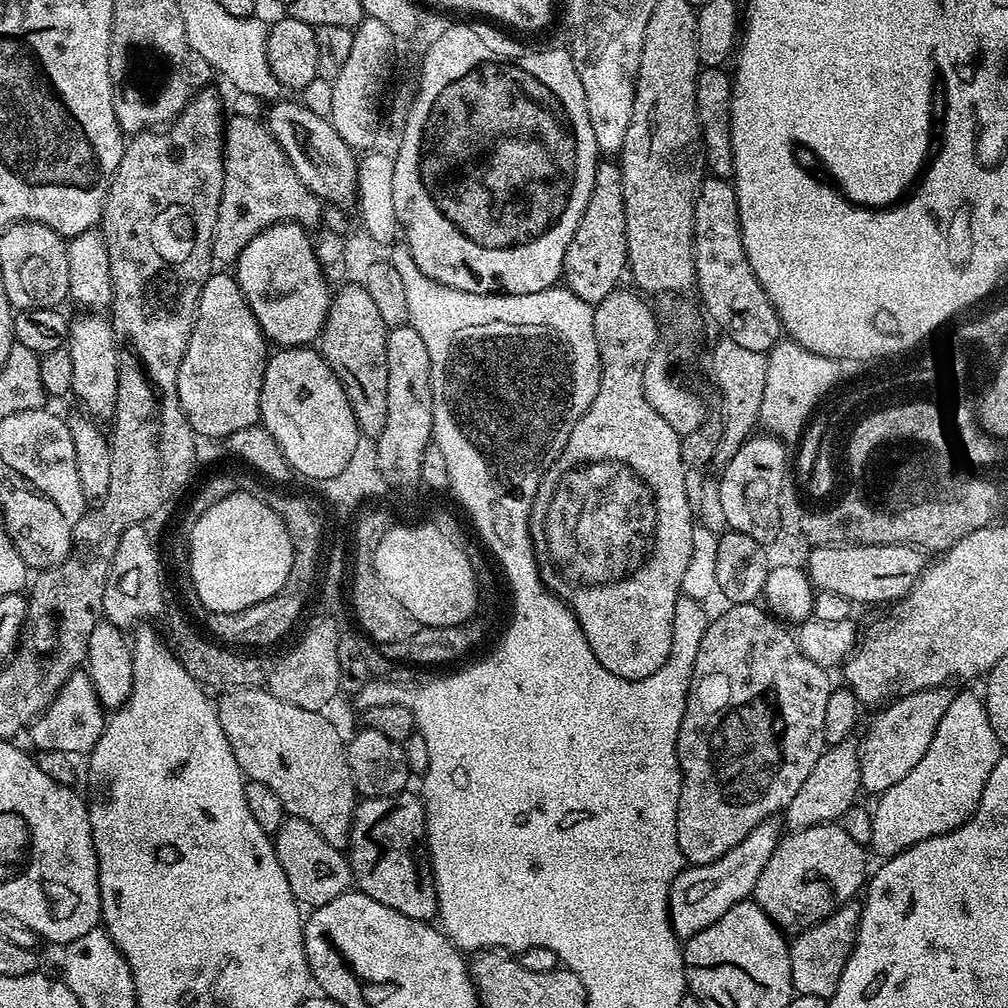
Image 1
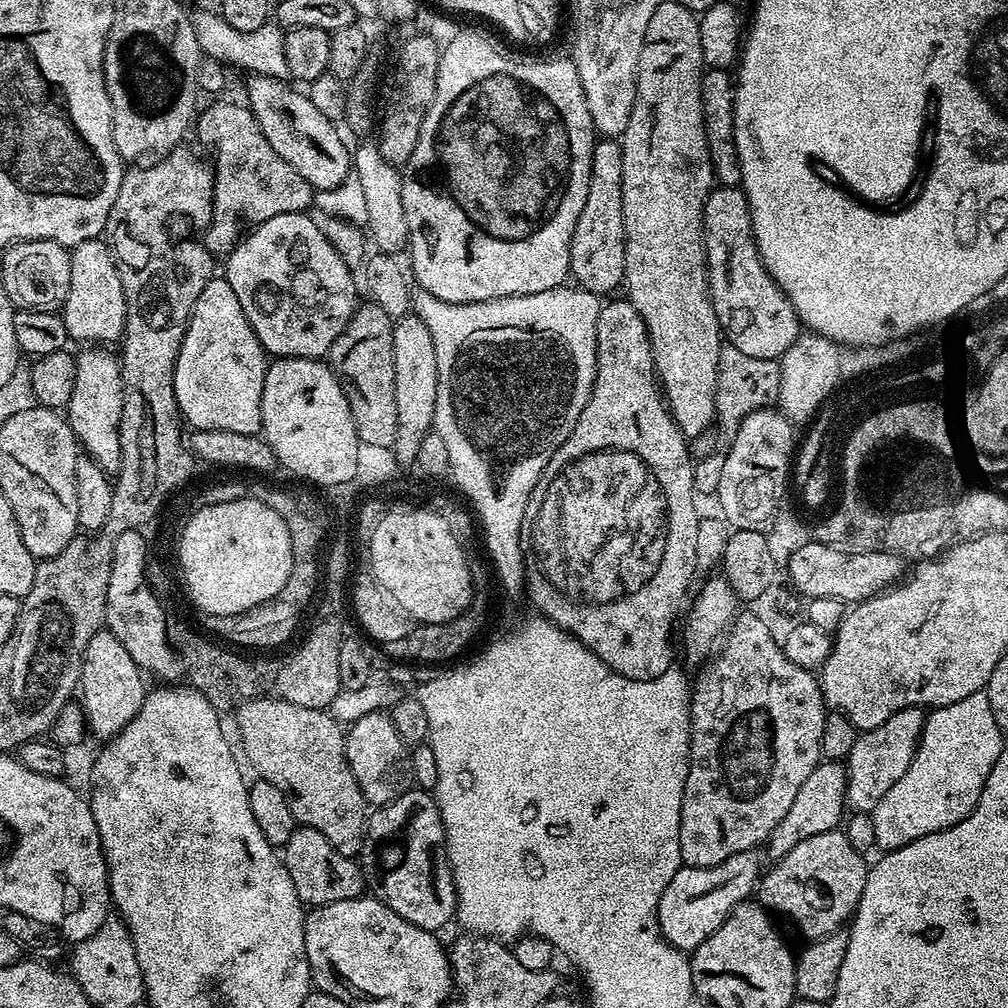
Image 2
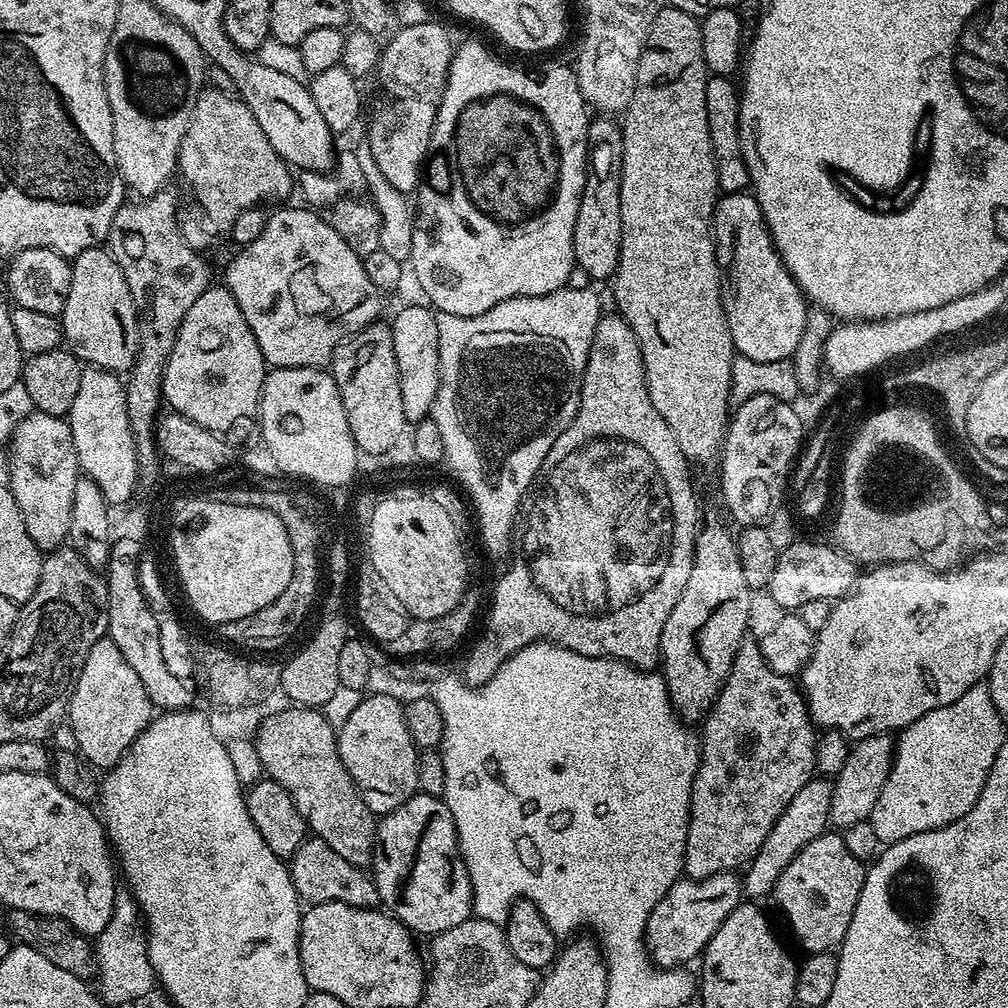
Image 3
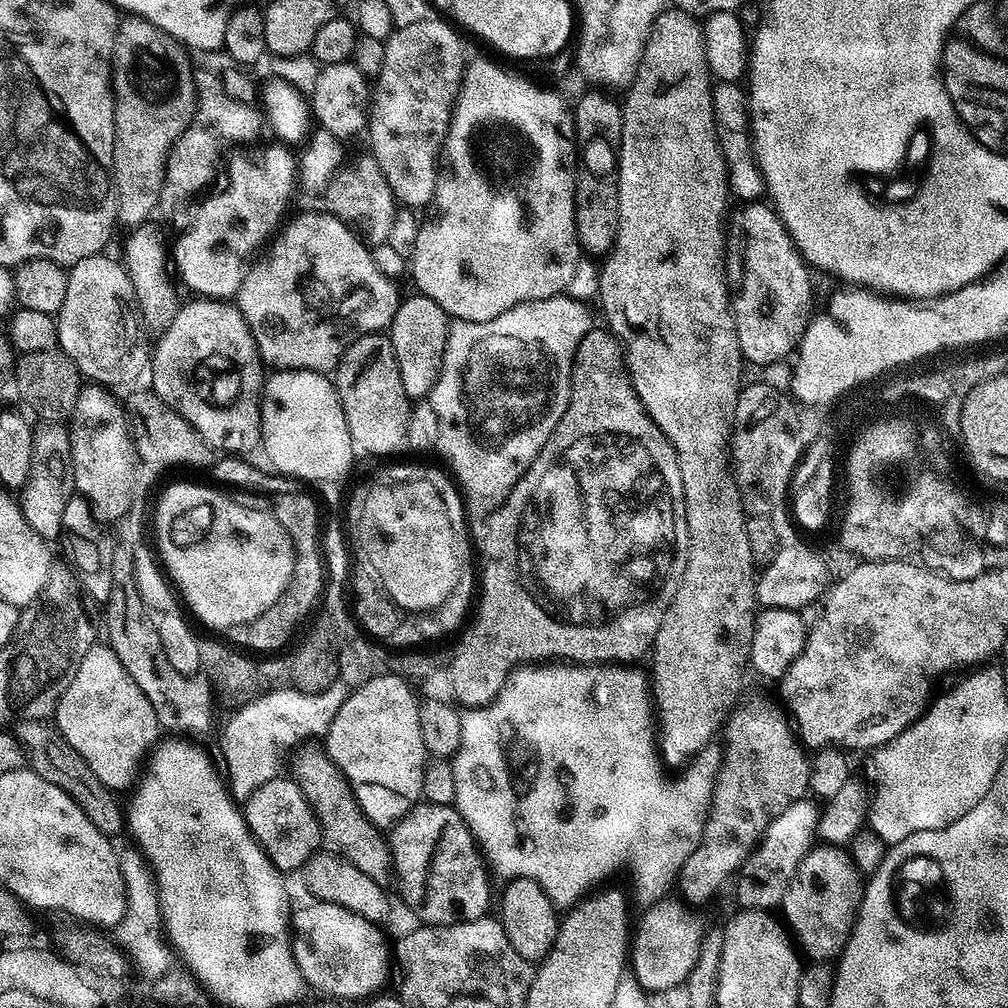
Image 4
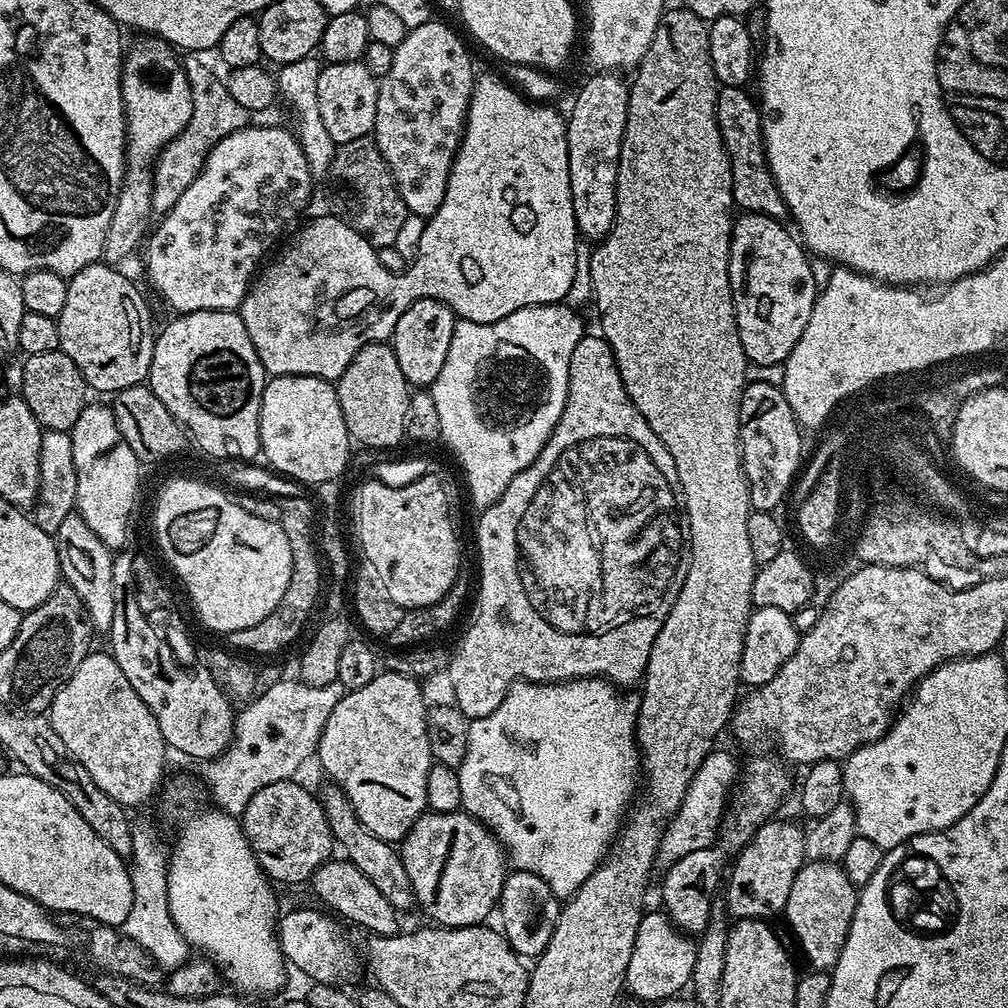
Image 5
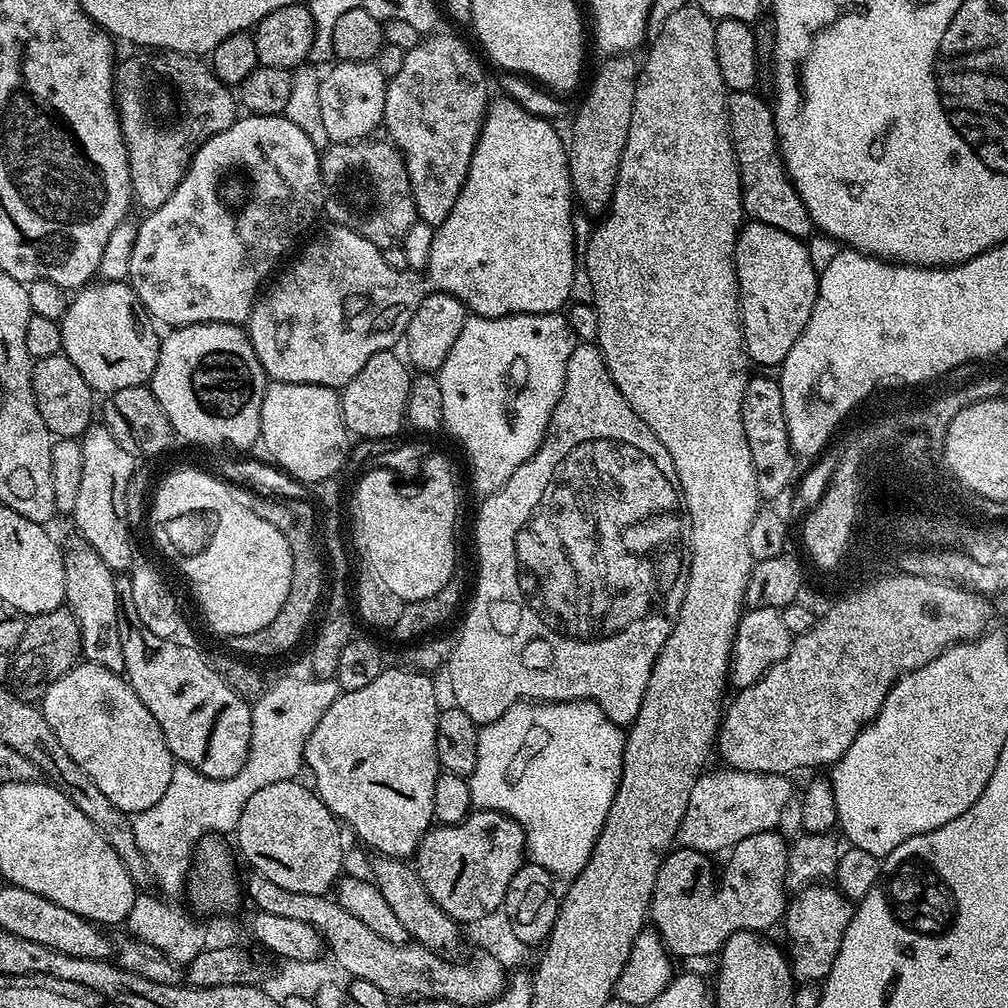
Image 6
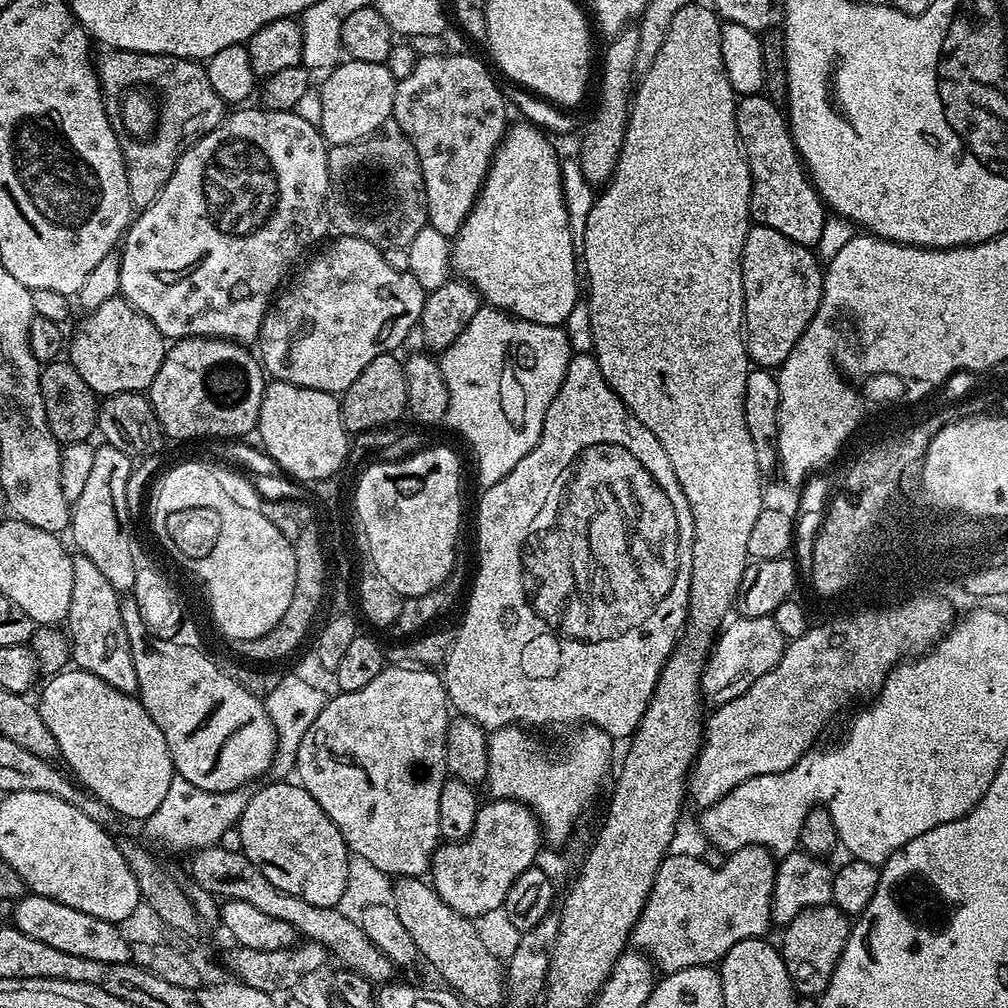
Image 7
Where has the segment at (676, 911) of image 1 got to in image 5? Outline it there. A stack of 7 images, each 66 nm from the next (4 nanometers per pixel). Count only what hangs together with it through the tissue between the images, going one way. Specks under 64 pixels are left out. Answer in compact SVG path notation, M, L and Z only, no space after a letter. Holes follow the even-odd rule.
M657 910L647 911L641 917L638 932L635 935L634 950L625 976L625 989L638 999L653 1004L671 999L683 987L691 983L693 966L696 962L696 946L671 921L667 913Z

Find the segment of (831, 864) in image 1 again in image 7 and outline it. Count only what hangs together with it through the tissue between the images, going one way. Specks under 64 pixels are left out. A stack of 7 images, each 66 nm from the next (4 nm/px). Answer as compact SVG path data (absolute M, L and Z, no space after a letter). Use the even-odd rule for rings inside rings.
M832 904L806 909L783 929L784 941L779 941L778 951L790 974L792 986L801 997L823 996L842 958L842 950L848 941L849 931L850 917Z

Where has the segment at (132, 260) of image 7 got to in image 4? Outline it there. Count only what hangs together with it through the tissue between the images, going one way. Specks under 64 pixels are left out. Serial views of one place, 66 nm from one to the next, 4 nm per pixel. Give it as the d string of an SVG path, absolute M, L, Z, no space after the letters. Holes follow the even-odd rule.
M276 142L273 143L257 160L248 160L245 164L238 165L232 181L228 184L228 189L206 201L197 210L196 221L177 238L174 264L175 267L177 264L181 276L192 294L199 294L210 300L228 300L235 297L246 265L253 259L257 249L267 245L277 229L281 227L282 221L285 219L284 211L287 210L288 203L292 200L292 190L294 194L294 189L298 184L298 160L295 155L292 157L287 152L289 151L287 147Z

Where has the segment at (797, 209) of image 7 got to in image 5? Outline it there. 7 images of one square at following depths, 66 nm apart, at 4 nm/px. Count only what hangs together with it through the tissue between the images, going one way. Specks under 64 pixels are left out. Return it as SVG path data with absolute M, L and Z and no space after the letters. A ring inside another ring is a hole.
M721 87L716 94L716 117L720 140L726 146L726 154L732 167L732 202L744 212L761 212L775 220L788 216L788 207L768 169L764 157L764 139L760 125L760 105L743 87Z

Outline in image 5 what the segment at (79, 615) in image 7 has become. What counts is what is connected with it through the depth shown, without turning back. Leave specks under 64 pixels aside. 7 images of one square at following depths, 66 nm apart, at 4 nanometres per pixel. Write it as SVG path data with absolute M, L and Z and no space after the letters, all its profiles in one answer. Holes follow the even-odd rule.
M73 510L66 518L62 518L62 526L54 533L61 577L78 594L88 623L97 633L106 634L110 630L110 622L114 622L114 570L112 569L113 549L106 547L102 538L86 526L80 513Z

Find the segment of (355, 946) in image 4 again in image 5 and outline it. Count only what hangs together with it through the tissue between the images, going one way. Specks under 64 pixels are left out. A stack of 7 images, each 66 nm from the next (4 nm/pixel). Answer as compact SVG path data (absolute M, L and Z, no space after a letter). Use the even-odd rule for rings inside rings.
M296 908L279 917L280 949L284 952L285 961L291 967L293 964L298 971L305 972L309 981L332 986L337 983L336 976L347 974L352 952L340 933L341 925L327 911L316 908Z

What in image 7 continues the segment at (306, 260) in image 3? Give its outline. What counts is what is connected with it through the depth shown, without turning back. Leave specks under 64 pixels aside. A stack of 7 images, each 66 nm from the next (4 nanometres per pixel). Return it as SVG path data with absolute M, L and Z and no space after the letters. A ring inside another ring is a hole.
M337 235L335 239L329 248L321 247L307 261L309 264L299 269L300 277L275 297L260 327L258 359L272 380L343 394L374 358L395 351L411 330L413 332L419 323L427 291L424 284L388 286L388 274L395 274L396 270L387 264L383 251L376 245L357 236Z

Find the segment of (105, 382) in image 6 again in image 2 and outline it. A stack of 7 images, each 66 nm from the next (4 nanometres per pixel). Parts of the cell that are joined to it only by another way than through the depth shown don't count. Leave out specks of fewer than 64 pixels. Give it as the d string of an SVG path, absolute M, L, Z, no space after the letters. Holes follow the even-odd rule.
M97 238L82 242L76 248L71 249L70 258L70 294L66 294L66 302L62 309L64 325L69 337L73 341L85 340L83 343L88 346L112 346L124 335L126 326L126 298L122 290L122 278L118 278L118 270L114 258L110 254L107 243Z

